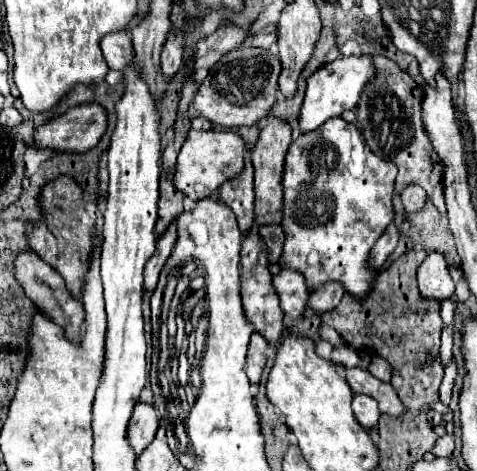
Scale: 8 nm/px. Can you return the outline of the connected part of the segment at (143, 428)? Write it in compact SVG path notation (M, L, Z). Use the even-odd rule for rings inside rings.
M138 402L132 414L132 420L128 424L128 440L136 454L140 454L148 446L148 440L152 440L152 436L156 434L156 428L158 428L158 414L154 406Z

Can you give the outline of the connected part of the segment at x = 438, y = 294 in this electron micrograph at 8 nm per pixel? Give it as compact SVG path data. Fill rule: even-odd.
M428 252L428 258L418 268L418 286L424 298L452 298L454 282L448 274L448 262L440 252Z

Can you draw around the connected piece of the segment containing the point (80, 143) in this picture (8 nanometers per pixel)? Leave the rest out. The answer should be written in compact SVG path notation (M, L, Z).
M90 102L90 104L68 108L64 114L58 114L48 122L44 122L34 132L34 146L56 150L56 152L86 152L98 144L104 132L106 132L106 112L102 106Z

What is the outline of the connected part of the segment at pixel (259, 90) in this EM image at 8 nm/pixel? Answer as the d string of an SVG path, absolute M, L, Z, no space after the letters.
M242 46L228 52L216 66L210 68L208 76L200 84L194 94L192 106L196 114L212 124L224 128L236 126L252 126L268 116L276 102L276 86L278 86L280 62L278 56L264 48Z

